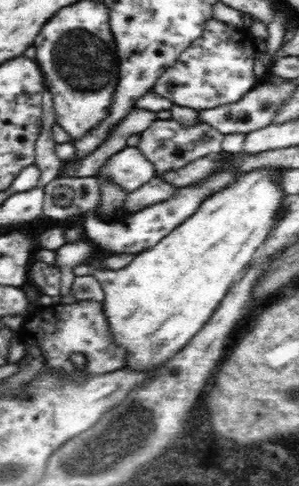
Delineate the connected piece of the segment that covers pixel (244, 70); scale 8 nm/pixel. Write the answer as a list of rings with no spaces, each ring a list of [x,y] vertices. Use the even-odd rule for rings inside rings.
[[[216,20],[205,23],[204,32],[192,42],[160,76],[150,91],[162,95],[174,105],[195,111],[242,100],[258,83],[254,74],[256,39],[245,28],[236,28]]]

